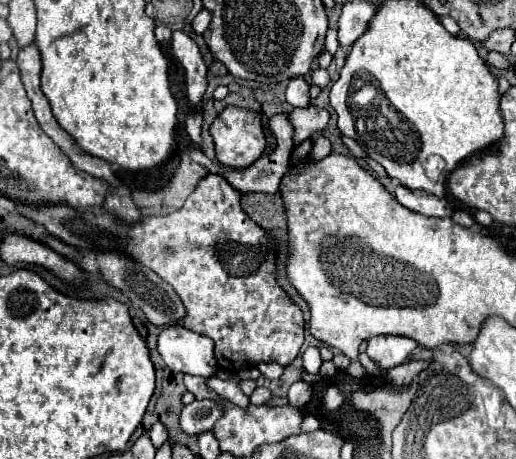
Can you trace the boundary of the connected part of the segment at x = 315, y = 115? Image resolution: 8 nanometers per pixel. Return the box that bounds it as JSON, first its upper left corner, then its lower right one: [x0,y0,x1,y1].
[291,106,330,144]

